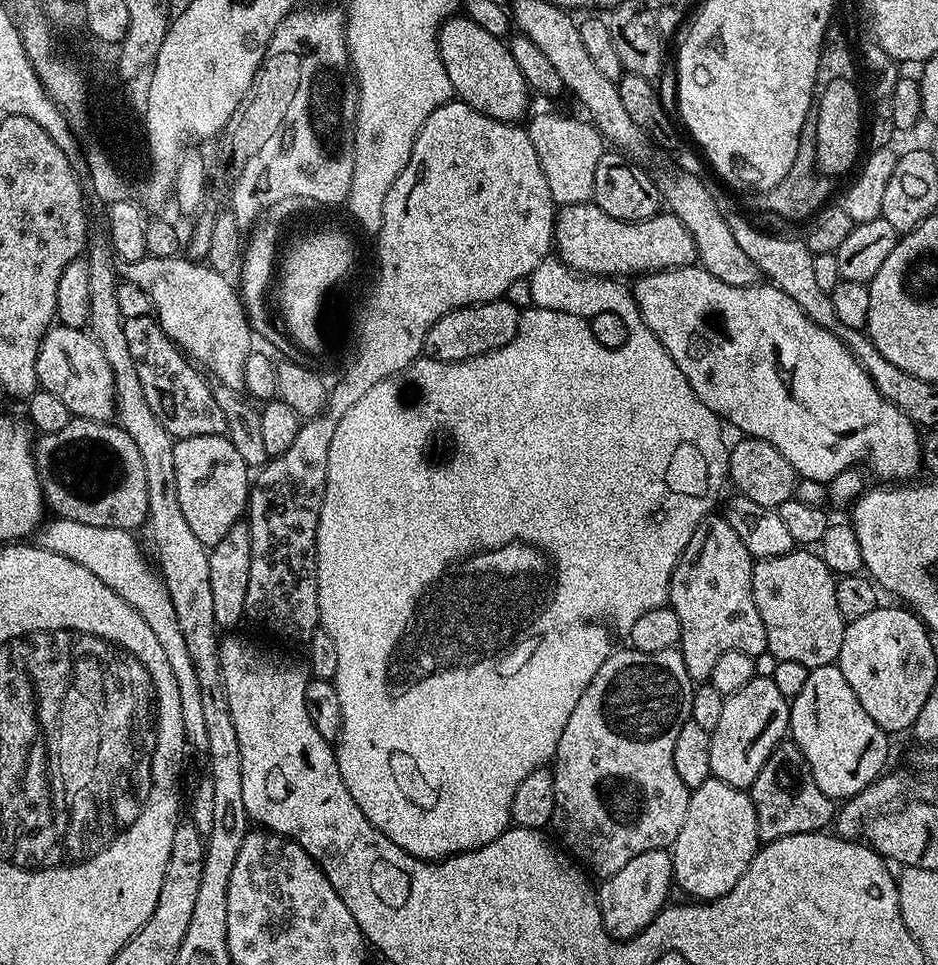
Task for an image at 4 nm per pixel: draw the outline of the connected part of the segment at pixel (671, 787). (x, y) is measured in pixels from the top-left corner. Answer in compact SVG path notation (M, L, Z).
M631 646L625 649L625 652L617 650L608 656L606 662L602 662L602 667L598 669L598 674L594 674L590 686L582 690L582 698L578 698L578 706L574 706L574 711L566 721L566 726L562 730L562 738L558 738L558 750L552 768L554 794L556 795L556 809L552 815L552 824L557 834L560 835L559 843L581 865L589 864L600 875L600 878L607 878L618 870L622 870L622 866L626 866L630 858L638 858L638 854L646 854L646 850L671 849L672 844L678 838L678 830L682 830L682 822L686 822L686 806L690 795L690 789L682 782L682 778L678 778L678 770L674 770L674 742L678 739L678 733L682 730L684 723L692 718L694 681L686 670L686 662L682 658L679 647L657 652L640 652Z

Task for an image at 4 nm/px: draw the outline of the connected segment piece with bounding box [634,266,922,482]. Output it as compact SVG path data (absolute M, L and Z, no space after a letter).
M699 266L667 268L664 272L649 272L641 275L636 282L634 293L642 318L645 319L650 330L657 335L659 342L662 342L662 346L670 354L670 358L674 358L674 362L678 362L678 370L690 382L694 394L698 394L701 402L713 414L719 416L721 421L728 423L729 420L740 431L740 434L770 442L770 446L774 446L774 450L778 450L778 454L782 454L782 458L786 458L786 462L790 462L797 477L826 482L830 478L834 478L834 474L842 474L842 470L857 467L864 460L868 462L869 469L867 468L867 471L869 473L872 471L880 479L877 481L880 482L908 482L915 477L912 475L916 471L921 471L920 445L922 436L917 425L913 424L909 416L902 410L898 410L898 406L890 403L877 390L870 376L854 358L854 354L829 328L818 326L814 322L810 322L810 318L806 318L806 314L800 309L798 302L794 302L794 298L790 298L790 294L782 294L782 290L778 290L767 282L757 282L745 288L730 286L726 282L714 278L714 274L710 274Z

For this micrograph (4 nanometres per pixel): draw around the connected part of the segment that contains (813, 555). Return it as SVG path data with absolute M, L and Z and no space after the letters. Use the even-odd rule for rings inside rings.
M793 550L765 560L756 560L752 565L752 593L766 630L767 655L773 661L802 662L802 666L814 669L835 664L842 650L842 638L846 621L838 610L838 598L834 598L837 577L822 562L819 554L812 550Z

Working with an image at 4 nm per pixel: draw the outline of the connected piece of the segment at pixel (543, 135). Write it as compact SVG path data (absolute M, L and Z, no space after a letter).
M542 112L530 120L526 126L528 137L538 153L553 203L558 206L589 203L594 190L595 169L606 150L603 136L589 121L556 112Z

